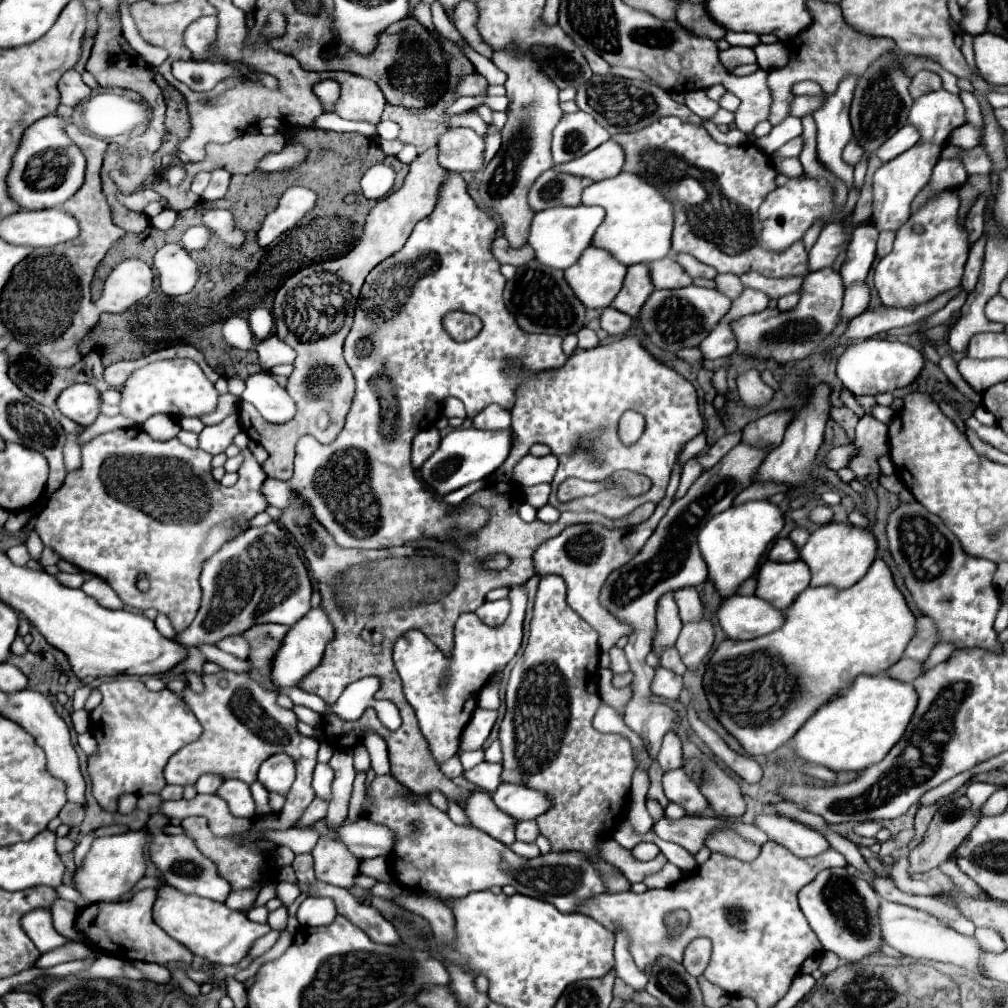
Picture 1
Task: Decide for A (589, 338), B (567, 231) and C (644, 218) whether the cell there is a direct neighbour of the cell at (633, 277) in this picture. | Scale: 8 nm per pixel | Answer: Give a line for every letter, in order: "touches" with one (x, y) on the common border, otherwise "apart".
A: apart
B: apart
C: touches (638, 263)

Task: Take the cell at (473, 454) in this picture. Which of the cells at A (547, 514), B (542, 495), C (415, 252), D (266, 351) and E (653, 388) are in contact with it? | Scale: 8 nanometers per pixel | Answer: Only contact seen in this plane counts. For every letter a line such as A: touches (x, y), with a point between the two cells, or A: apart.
A: apart
B: apart
C: touches (427, 487)
D: apart
E: touches (510, 450)

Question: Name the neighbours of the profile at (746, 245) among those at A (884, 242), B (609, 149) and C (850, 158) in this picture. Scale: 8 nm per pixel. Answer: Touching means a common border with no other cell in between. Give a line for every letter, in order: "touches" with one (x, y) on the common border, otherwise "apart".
A: apart
B: touches (623, 151)
C: apart

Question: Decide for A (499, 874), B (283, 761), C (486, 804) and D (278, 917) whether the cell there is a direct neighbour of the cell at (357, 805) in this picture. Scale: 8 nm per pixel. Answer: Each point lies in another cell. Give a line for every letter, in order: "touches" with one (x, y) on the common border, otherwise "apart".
A: touches (363, 807)
B: apart
C: apart
D: apart

